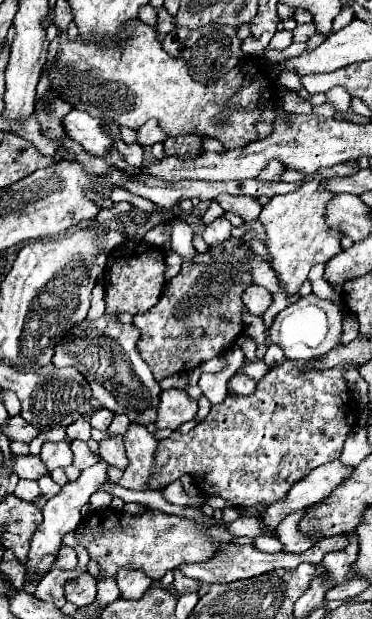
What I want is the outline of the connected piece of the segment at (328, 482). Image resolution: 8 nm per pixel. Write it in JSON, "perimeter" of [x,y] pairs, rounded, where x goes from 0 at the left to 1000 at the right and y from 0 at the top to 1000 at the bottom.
{"perimeter":[[[898,743],[855,753],[812,779],[796,779],[785,785],[769,808],[742,811],[720,821],[710,834],[710,847],[720,853],[742,853],[769,837],[769,830],[866,811],[903,785],[919,782],[919,775],[941,772],[946,763],[952,763],[952,753],[930,753],[919,750],[919,743]]]}

